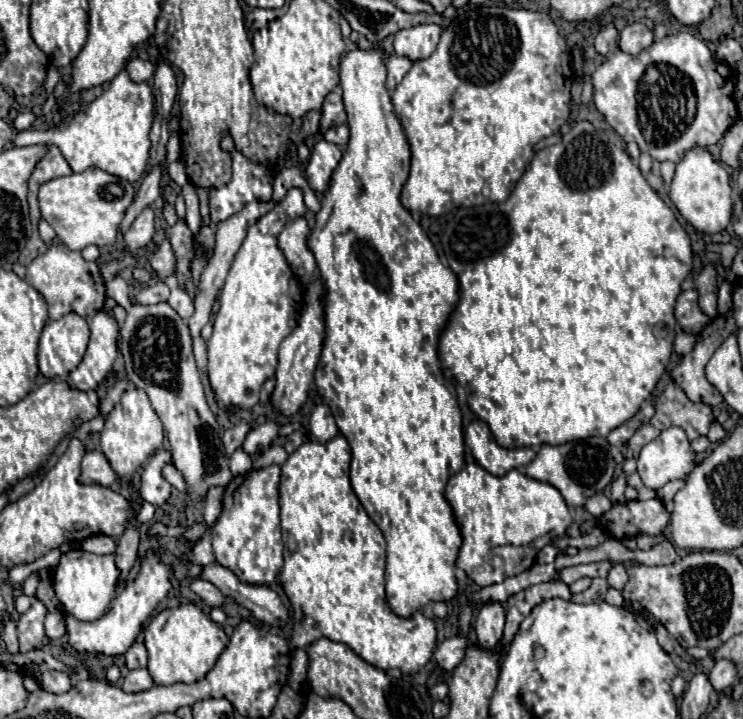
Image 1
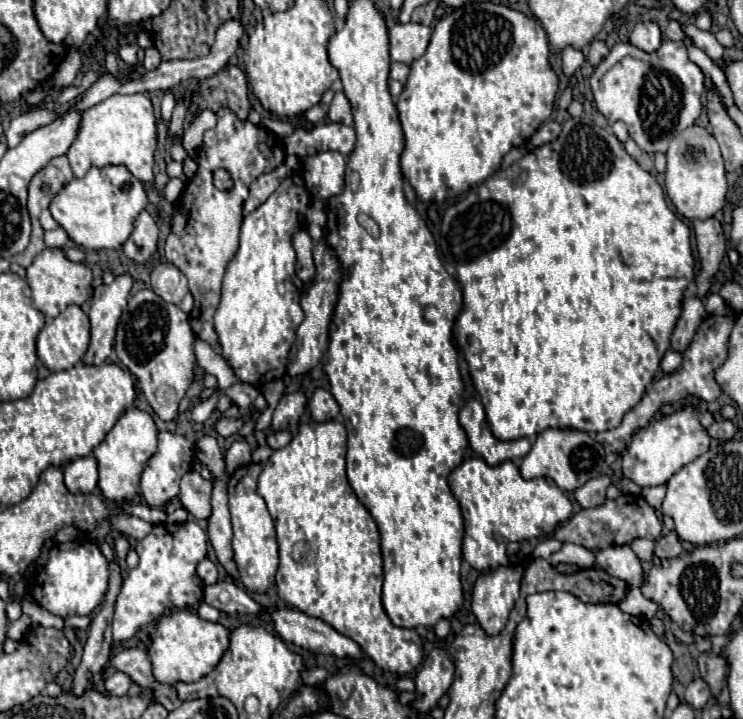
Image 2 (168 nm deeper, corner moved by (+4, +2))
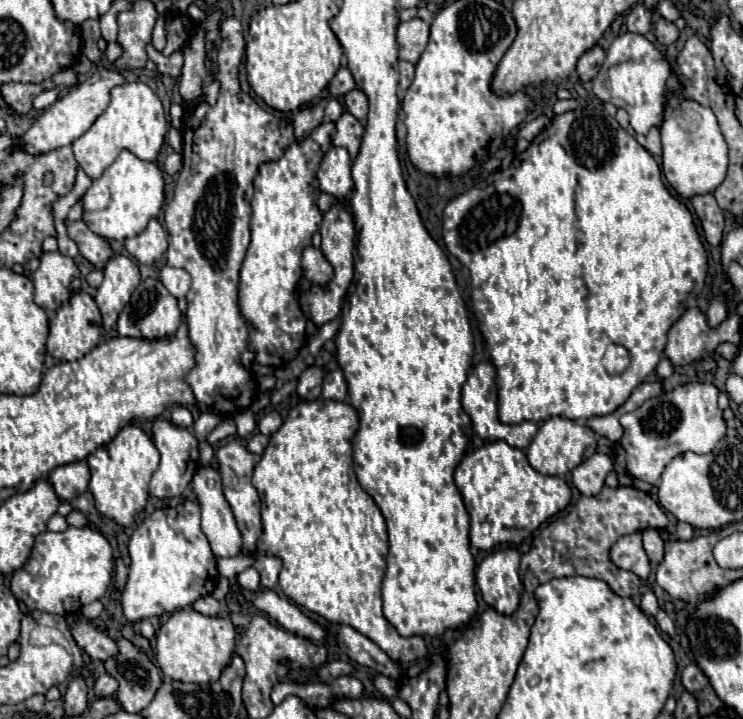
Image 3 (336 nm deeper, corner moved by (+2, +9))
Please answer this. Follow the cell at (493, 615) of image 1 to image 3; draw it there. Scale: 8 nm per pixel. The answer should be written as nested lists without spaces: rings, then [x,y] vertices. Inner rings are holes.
[[[514,547],[492,551],[476,569],[476,583],[484,601],[498,613],[510,615],[520,601],[520,553]]]

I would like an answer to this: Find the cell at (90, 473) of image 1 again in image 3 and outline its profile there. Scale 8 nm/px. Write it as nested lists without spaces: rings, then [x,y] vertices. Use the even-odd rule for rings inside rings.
[[[86,461],[56,467],[48,475],[48,483],[52,485],[58,499],[68,503],[72,503],[78,495],[82,495],[88,489],[88,481],[90,481],[90,469],[86,467]]]

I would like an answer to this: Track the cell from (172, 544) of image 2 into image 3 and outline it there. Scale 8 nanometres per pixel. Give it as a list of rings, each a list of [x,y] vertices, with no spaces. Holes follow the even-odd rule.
[[[180,501],[156,509],[130,537],[130,575],[122,593],[122,609],[128,621],[160,617],[176,609],[190,607],[198,597],[206,597],[218,583],[216,557],[200,529],[200,505]]]

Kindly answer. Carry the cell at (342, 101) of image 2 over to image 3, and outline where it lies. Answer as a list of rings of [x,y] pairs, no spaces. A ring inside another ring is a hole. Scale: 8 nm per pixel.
[[[354,89],[344,95],[346,111],[350,111],[358,121],[364,121],[368,115],[368,99],[360,89]]]

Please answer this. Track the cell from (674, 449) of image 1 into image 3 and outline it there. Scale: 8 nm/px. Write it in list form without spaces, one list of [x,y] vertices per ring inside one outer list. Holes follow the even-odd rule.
[[[694,381],[646,399],[638,409],[622,415],[620,425],[624,427],[624,435],[618,443],[624,449],[626,473],[654,485],[674,457],[686,451],[710,453],[726,433],[726,421],[716,401],[718,389],[712,383]]]

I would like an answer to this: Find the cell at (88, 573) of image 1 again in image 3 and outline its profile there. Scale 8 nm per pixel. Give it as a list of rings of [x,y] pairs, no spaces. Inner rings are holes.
[[[68,527],[62,533],[44,531],[36,537],[30,559],[10,579],[10,591],[30,609],[68,615],[102,599],[112,583],[114,555],[108,539],[92,527]]]

